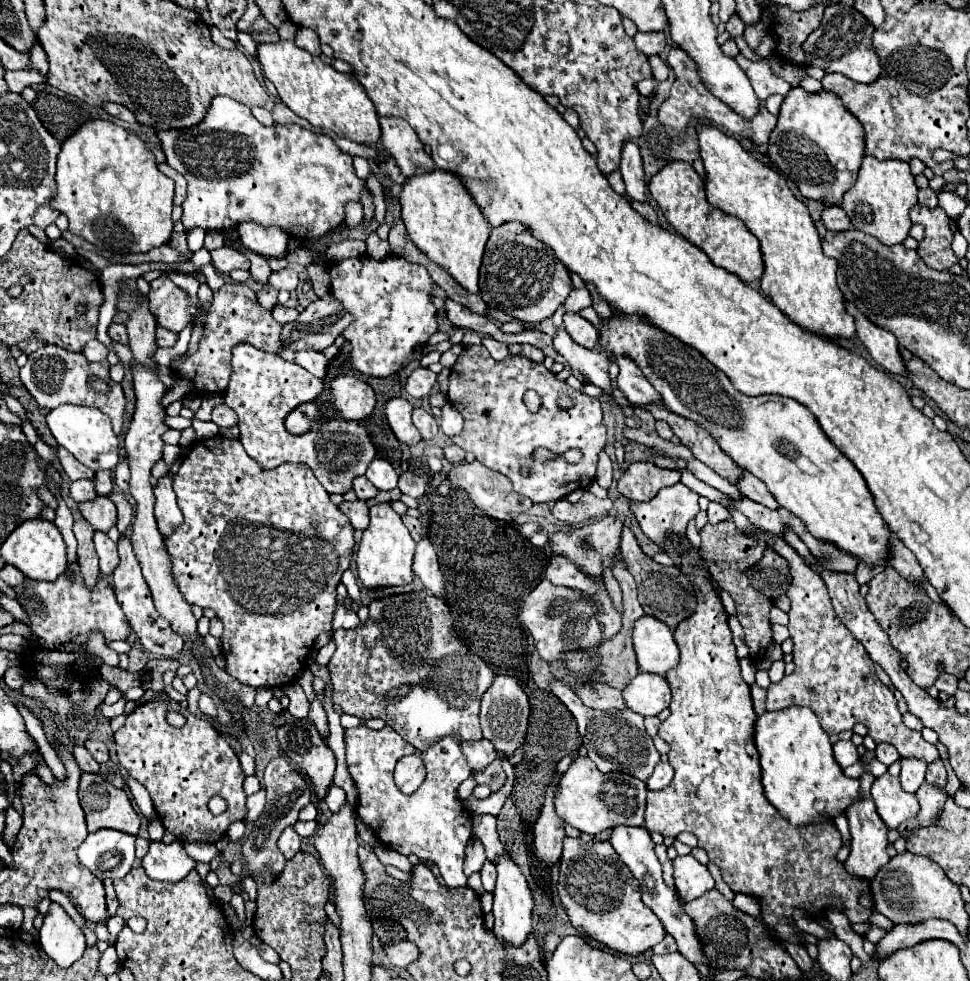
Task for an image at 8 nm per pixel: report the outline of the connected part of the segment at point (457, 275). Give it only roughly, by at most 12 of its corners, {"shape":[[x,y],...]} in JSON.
{"shape":[[453,172],[403,182],[403,224],[467,292],[491,226]]}

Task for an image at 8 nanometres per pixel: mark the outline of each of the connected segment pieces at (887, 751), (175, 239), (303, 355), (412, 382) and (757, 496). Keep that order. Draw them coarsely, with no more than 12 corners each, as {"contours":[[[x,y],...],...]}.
{"contours":[[[879,744],[875,758],[885,766],[901,756],[891,744]],[[185,232],[173,234],[171,242],[185,258],[191,258],[191,252],[185,242]],[[313,350],[297,352],[295,362],[323,378],[329,360]],[[415,368],[405,390],[413,398],[425,398],[435,386],[437,374]],[[743,470],[737,484],[743,496],[771,510],[779,508],[767,486]]]}

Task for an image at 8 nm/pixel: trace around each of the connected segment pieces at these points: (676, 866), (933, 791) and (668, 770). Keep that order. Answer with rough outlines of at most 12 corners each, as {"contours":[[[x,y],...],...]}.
{"contours":[[[691,854],[673,860],[679,896],[691,902],[715,886]],[[927,782],[915,792],[919,826],[931,826],[943,810],[947,792]],[[659,762],[647,780],[649,790],[663,790],[673,780],[669,762]]]}

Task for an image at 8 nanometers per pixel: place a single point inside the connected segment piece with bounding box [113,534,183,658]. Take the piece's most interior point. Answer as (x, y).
(156, 636)

